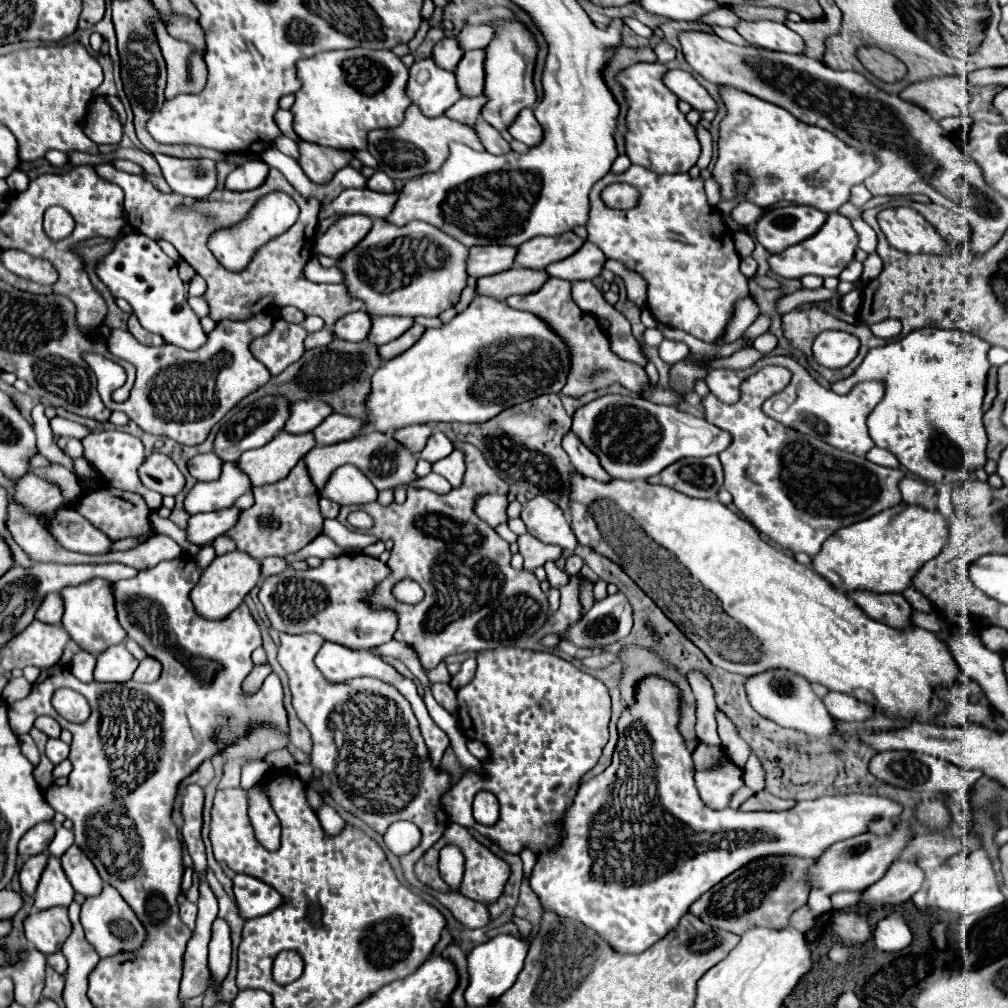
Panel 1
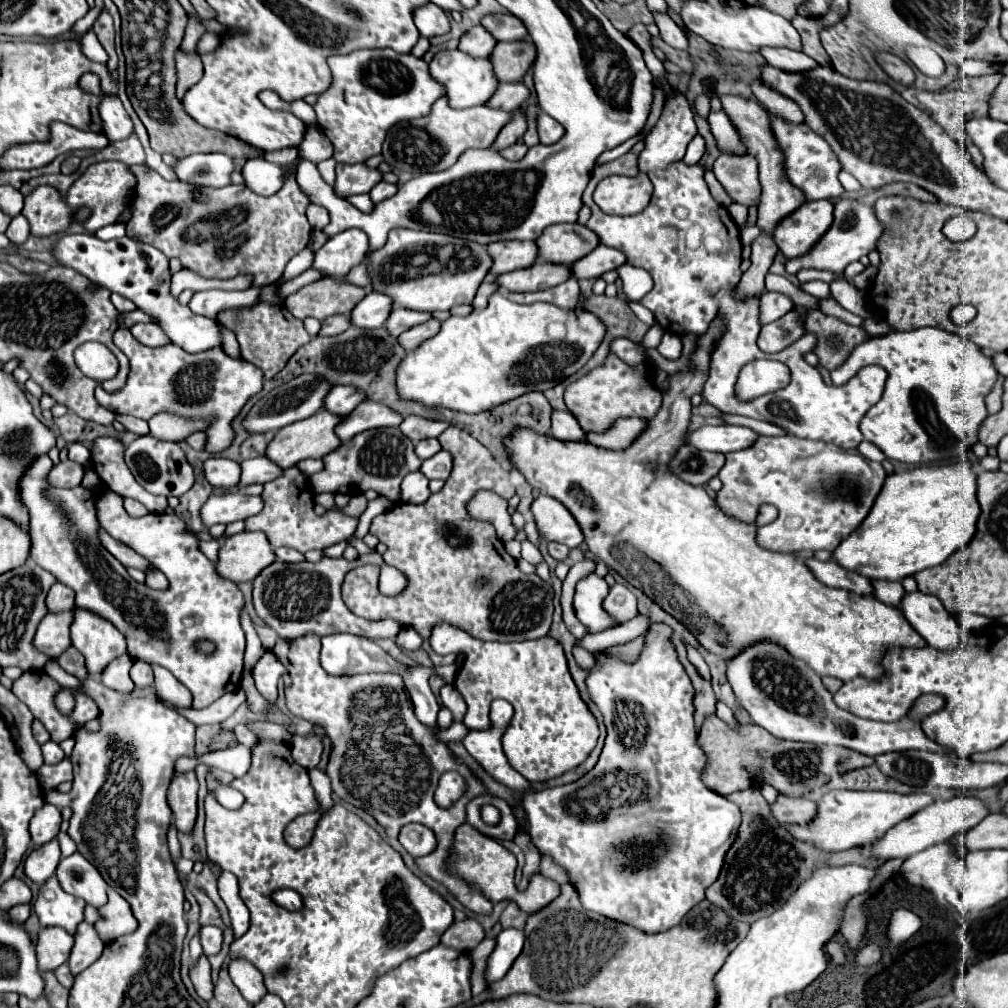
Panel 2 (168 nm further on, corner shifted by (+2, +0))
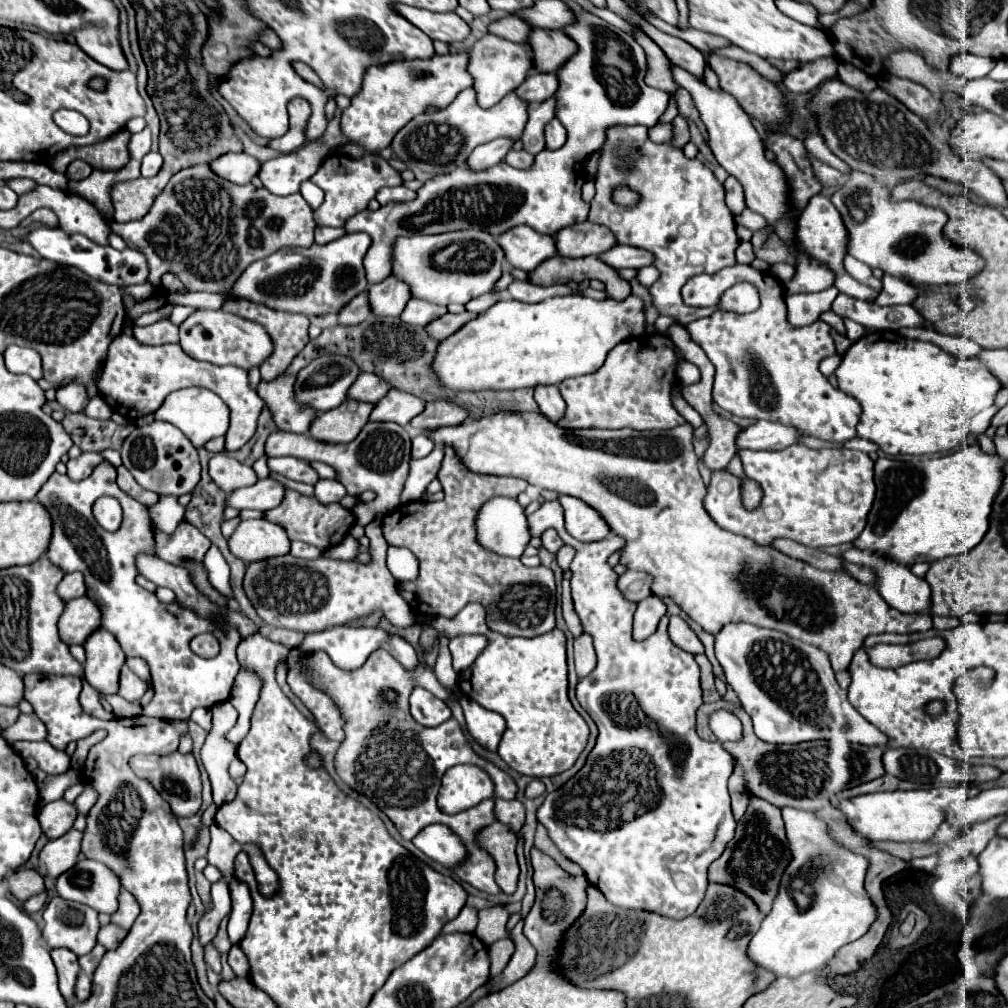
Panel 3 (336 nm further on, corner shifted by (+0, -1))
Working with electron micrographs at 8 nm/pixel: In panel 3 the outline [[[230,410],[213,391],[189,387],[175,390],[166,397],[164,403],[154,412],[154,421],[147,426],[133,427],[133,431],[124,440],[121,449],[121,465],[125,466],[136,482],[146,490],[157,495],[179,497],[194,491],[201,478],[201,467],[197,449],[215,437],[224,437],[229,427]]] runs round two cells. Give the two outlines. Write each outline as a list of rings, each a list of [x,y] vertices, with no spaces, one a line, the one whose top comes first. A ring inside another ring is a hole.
[[[189,387],[175,390],[166,397],[164,403],[154,412],[154,421],[170,422],[179,428],[196,449],[215,437],[224,437],[229,427],[230,410],[213,391]]]
[[[153,421],[141,428],[134,426],[119,452],[121,465],[130,471],[136,482],[157,495],[179,497],[190,494],[201,478],[197,449],[183,432],[170,422]]]

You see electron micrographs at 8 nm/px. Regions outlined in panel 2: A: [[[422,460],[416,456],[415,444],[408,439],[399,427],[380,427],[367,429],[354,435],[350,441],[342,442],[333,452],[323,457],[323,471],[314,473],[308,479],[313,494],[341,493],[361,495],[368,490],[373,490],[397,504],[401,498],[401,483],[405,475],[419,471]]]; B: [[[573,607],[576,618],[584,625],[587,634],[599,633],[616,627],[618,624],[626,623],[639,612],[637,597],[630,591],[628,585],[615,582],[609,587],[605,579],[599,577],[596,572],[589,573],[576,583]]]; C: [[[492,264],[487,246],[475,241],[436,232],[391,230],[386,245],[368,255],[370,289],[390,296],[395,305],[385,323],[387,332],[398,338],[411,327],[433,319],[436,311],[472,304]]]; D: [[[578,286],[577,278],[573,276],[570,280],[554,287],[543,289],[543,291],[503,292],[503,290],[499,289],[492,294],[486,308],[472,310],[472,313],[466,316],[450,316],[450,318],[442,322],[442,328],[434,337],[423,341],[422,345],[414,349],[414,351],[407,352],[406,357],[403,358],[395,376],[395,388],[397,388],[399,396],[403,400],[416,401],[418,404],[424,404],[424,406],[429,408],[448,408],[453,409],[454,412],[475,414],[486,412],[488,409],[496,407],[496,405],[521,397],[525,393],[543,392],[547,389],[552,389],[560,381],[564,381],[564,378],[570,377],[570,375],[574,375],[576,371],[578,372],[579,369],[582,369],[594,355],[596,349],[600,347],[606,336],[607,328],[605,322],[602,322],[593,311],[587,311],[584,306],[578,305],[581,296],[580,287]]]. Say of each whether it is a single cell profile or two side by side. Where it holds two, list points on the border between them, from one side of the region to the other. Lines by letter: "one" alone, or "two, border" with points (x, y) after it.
A: one
B: two, border (609, 587), (602, 605), (619, 623)
C: two, border (395, 306), (428, 311), (432, 314)
D: two, border (505, 292), (504, 294), (514, 302), (544, 301), (564, 308), (577, 305)

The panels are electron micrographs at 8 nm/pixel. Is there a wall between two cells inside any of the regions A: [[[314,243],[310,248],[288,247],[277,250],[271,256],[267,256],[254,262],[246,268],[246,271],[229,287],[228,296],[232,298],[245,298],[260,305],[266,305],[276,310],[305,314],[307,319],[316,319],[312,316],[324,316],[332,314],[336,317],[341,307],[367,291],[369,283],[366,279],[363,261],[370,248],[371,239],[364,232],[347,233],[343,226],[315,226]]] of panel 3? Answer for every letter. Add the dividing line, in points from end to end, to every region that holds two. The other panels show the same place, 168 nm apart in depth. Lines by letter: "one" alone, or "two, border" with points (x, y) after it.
A: two, border (347, 233), (323, 245), (315, 244)

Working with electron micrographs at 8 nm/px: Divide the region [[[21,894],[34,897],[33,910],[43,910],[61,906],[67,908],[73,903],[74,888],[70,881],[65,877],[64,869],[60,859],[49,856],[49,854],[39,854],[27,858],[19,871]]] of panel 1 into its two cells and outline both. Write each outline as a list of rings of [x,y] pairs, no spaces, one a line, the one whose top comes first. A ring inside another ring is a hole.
[[[39,854],[27,858],[19,871],[21,894],[35,895],[40,876],[46,868],[49,854]]]
[[[49,856],[35,895],[33,895],[33,910],[43,910],[55,906],[67,908],[73,903],[74,894],[74,888],[65,877],[60,859]]]

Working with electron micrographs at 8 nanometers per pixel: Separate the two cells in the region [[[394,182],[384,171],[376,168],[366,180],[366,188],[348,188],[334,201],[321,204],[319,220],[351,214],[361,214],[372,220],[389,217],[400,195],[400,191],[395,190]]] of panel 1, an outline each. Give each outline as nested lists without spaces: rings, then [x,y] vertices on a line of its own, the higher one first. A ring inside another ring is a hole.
[[[376,168],[373,175],[366,180],[366,188],[377,193],[393,193],[395,191],[394,182],[384,171]]]
[[[348,188],[334,201],[321,204],[318,212],[319,220],[351,214],[361,214],[371,219],[387,218],[394,210],[400,191],[393,193],[377,193],[368,188]]]

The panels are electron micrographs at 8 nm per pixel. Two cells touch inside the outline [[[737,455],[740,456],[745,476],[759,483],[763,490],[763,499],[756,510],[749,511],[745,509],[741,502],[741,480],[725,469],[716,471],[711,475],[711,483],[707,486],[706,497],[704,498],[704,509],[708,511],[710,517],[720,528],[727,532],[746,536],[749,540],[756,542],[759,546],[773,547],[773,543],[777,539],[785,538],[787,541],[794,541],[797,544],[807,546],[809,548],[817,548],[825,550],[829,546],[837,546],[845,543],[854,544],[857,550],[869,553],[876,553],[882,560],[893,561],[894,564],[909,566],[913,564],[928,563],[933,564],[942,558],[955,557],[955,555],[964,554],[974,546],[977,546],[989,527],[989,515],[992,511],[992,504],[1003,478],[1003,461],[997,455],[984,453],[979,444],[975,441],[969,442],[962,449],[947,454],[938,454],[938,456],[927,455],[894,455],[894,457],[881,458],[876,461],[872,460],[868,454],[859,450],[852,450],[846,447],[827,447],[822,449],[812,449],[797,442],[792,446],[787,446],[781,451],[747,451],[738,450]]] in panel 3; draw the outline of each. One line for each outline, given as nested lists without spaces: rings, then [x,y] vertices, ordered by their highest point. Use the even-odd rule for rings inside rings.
[[[975,441],[962,449],[938,456],[894,455],[874,462],[876,495],[868,513],[865,530],[852,544],[857,550],[876,553],[882,560],[909,566],[913,564],[933,564],[942,558],[964,554],[977,546],[989,527],[992,504],[1003,478],[1003,461],[997,455],[984,453]]]
[[[797,442],[781,451],[738,450],[737,455],[740,456],[745,476],[759,483],[764,496],[759,507],[749,511],[741,502],[741,480],[725,469],[712,473],[704,498],[704,509],[723,530],[746,536],[759,546],[773,547],[777,539],[785,538],[787,541],[821,550],[853,542],[865,530],[877,490],[874,479],[875,461],[865,452],[835,446],[812,449]]]

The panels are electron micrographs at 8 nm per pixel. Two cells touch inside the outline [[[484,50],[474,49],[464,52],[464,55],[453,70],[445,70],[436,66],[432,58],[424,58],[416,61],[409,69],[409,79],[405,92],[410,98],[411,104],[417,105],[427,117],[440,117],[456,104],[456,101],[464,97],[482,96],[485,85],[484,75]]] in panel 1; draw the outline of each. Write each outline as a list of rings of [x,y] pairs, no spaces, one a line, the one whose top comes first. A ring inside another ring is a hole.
[[[483,49],[469,50],[464,52],[459,64],[453,69],[456,85],[464,97],[482,96],[485,85],[484,57]]]
[[[432,58],[416,61],[409,69],[405,89],[411,104],[417,105],[427,117],[440,117],[460,100],[459,86],[453,70],[436,66]]]

